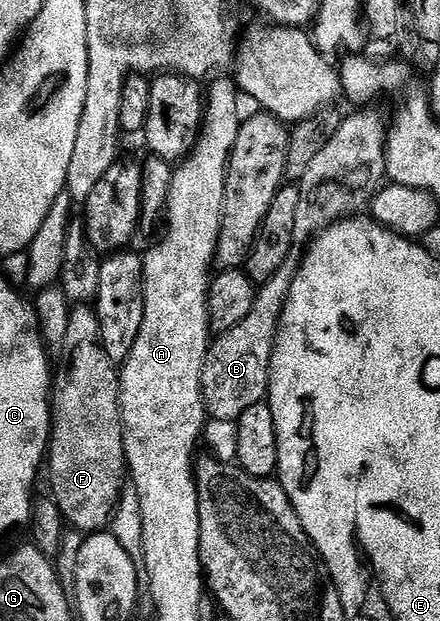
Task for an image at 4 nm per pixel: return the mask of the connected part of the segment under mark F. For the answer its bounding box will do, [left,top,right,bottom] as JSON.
[49,303,129,535]

